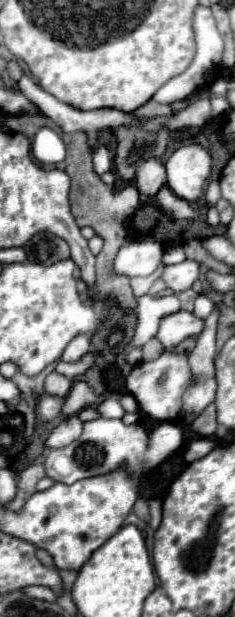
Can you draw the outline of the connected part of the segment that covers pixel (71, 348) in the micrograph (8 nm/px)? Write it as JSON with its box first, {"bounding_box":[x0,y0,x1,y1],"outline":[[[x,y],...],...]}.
{"bounding_box":[62,334,90,362],"outline":[[[84,334],[76,336],[76,338],[66,346],[66,350],[64,350],[64,354],[62,354],[62,362],[78,362],[78,360],[82,360],[82,356],[88,352],[88,348],[90,348],[90,338],[84,336]]]}

